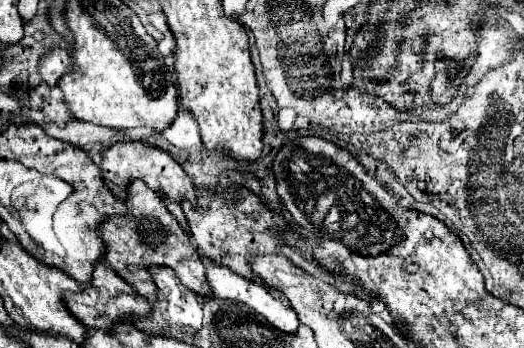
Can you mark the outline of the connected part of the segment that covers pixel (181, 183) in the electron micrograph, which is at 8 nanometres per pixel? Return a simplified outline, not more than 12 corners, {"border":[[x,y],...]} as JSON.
{"border":[[141,142],[103,152],[105,186],[121,200],[131,180],[197,206],[193,180]]}

